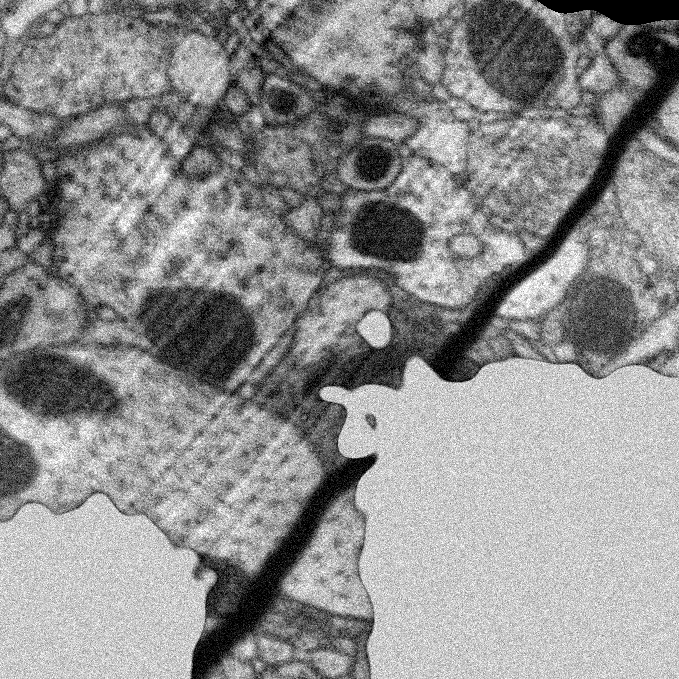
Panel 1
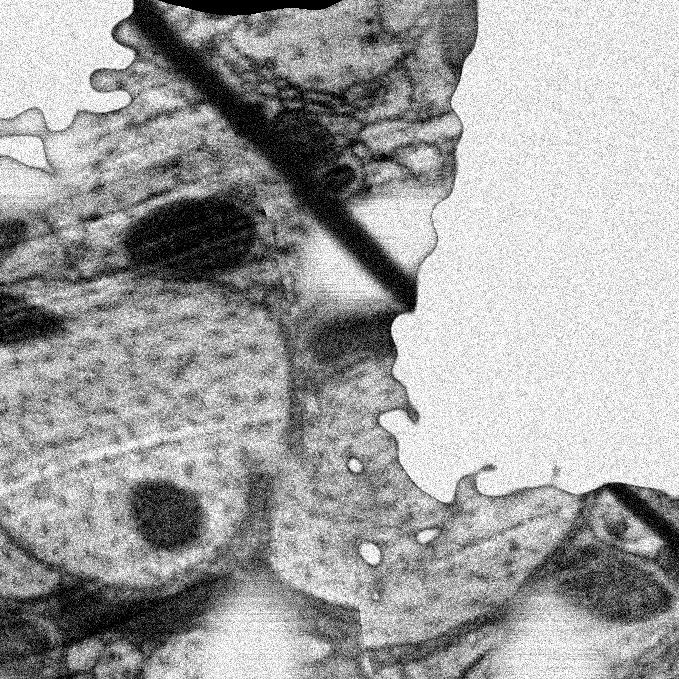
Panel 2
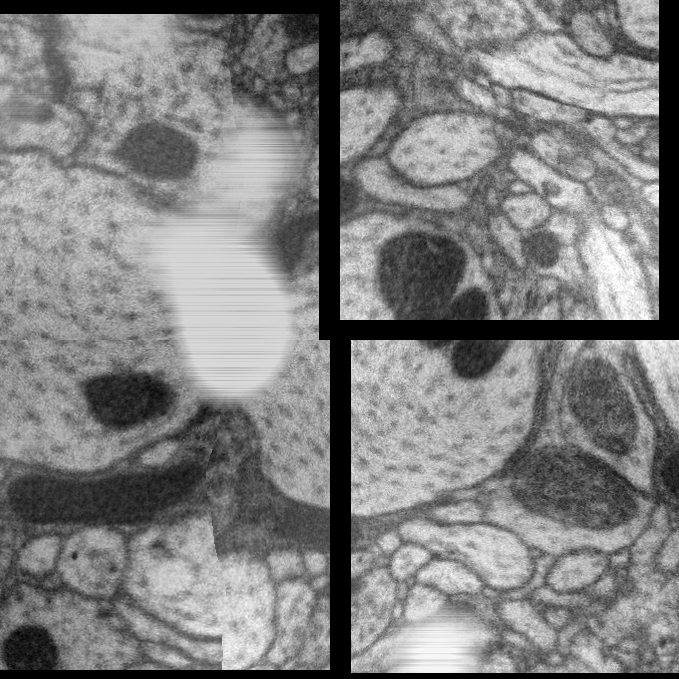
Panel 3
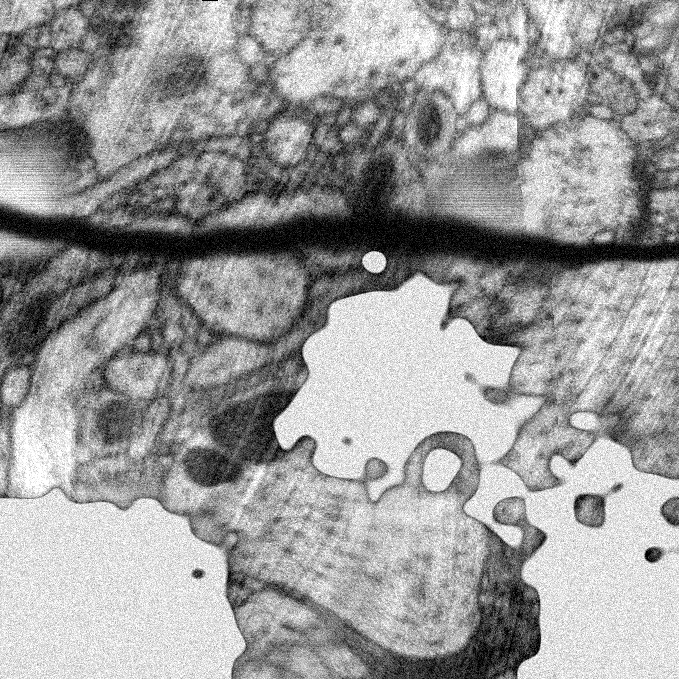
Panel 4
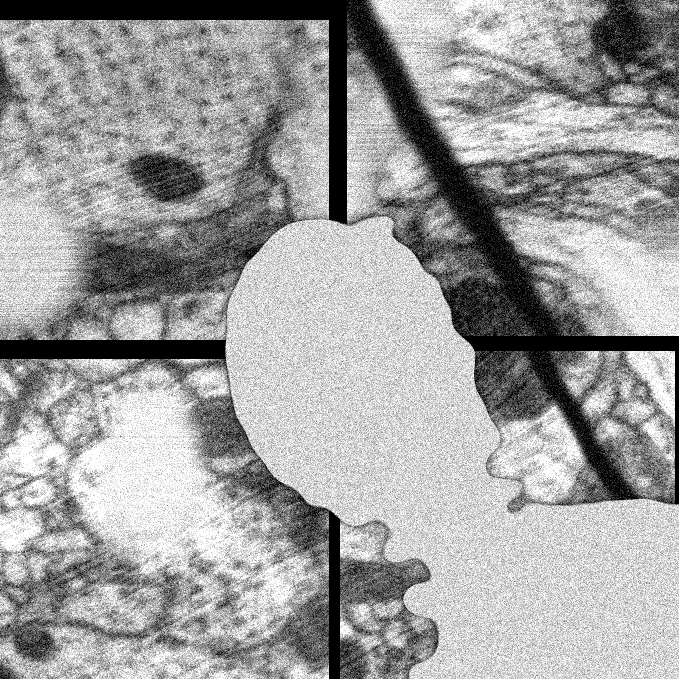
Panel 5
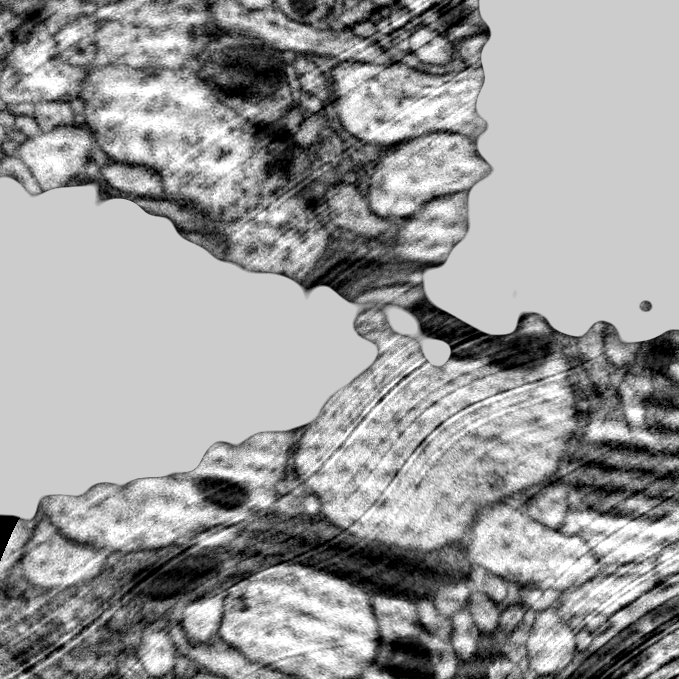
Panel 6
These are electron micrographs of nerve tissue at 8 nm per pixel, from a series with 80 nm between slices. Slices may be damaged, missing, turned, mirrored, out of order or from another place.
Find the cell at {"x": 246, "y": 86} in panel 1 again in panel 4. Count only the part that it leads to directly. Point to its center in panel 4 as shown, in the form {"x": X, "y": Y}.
{"x": 460, "y": 70}

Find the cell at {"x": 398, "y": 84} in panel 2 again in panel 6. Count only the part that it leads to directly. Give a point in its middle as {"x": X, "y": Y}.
{"x": 426, "y": 46}

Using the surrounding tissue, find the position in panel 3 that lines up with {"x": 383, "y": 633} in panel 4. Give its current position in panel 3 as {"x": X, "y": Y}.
{"x": 360, "y": 502}

